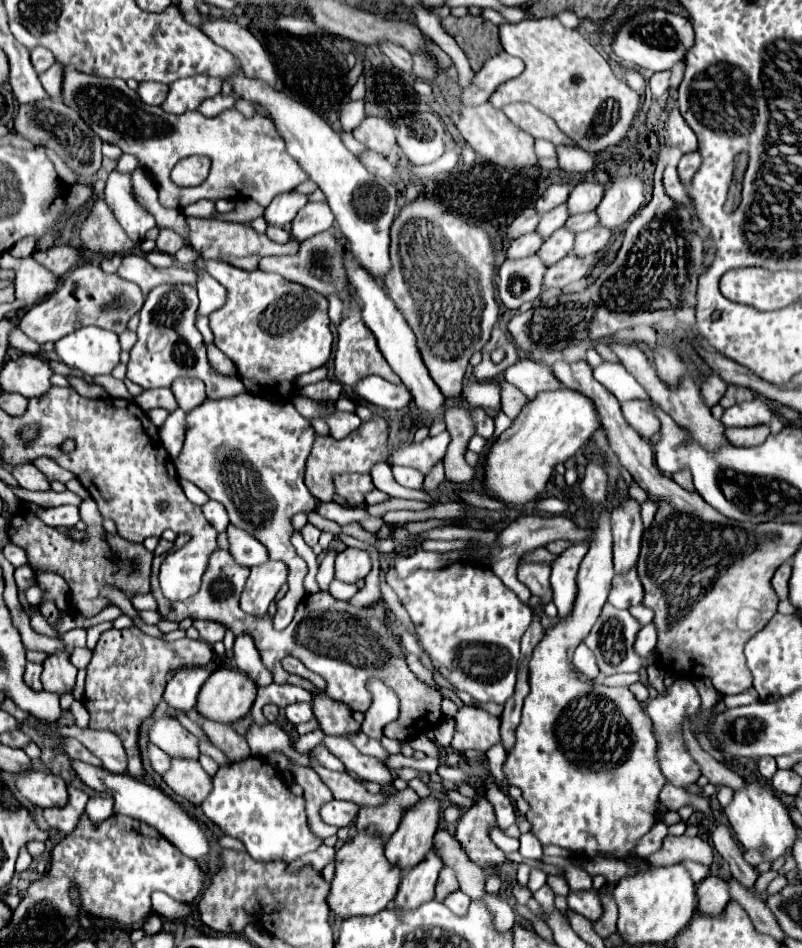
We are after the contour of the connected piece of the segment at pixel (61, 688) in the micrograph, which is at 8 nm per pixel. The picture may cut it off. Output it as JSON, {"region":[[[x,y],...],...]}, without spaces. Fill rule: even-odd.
{"region":[[[66,648],[54,650],[44,660],[44,672],[42,672],[42,686],[48,692],[62,694],[70,692],[76,682],[76,666],[70,662],[70,652]]]}

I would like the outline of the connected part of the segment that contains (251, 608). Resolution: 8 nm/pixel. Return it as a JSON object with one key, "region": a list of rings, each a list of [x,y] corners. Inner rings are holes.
{"region":[[[268,560],[266,564],[252,568],[240,598],[240,608],[246,614],[264,616],[270,602],[276,598],[278,590],[286,582],[286,576],[288,576],[286,564],[276,560]]]}

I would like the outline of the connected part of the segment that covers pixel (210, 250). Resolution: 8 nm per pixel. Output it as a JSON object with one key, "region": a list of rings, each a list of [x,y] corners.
{"region":[[[188,216],[186,224],[188,224],[188,242],[196,252],[200,252],[204,258],[222,260],[242,270],[256,270],[262,256],[296,254],[300,248],[300,242],[296,240],[290,240],[288,244],[276,244],[266,234],[258,234],[252,226],[246,226],[246,224],[220,222],[212,218],[194,218],[194,216]]]}

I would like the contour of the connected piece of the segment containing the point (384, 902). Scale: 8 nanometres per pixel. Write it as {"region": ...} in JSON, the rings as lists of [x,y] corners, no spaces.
{"region":[[[366,828],[360,830],[336,852],[336,876],[328,894],[328,906],[336,918],[372,916],[388,908],[388,904],[394,900],[400,886],[402,870],[388,862],[388,858],[384,856],[384,844],[384,836]]]}

